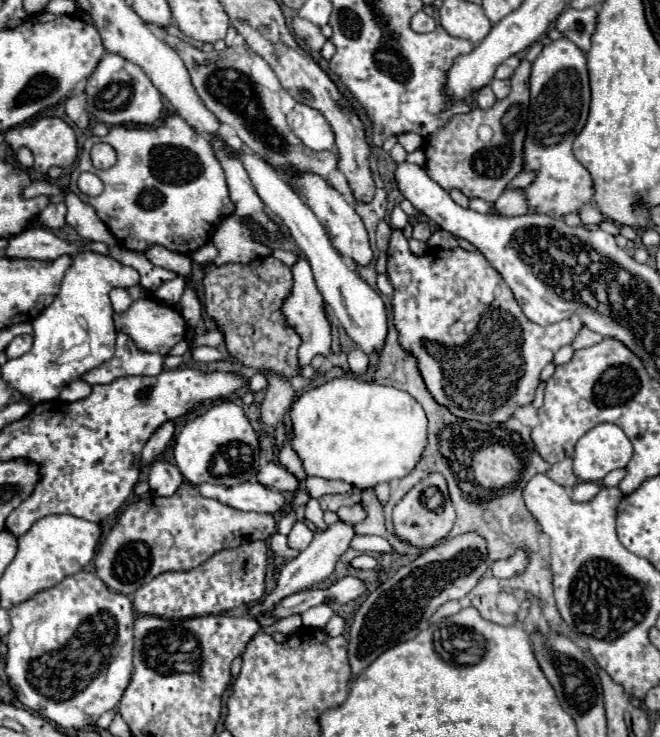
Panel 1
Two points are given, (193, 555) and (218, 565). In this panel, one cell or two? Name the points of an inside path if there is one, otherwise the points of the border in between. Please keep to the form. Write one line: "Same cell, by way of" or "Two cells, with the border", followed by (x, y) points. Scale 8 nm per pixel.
Two cells, with the border (171, 571), (191, 571), (193, 568), (204, 563), (204, 561), (211, 559), (218, 551), (223, 551), (225, 548), (239, 547)

